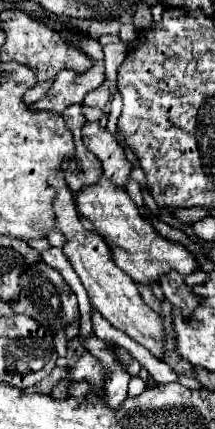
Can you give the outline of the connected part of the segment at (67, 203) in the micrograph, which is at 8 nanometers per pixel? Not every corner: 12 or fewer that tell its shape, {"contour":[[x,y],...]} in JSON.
{"contour":[[66,180],[56,226],[64,256],[92,308],[114,328],[164,356],[160,316],[144,304],[110,248],[80,224]]}

